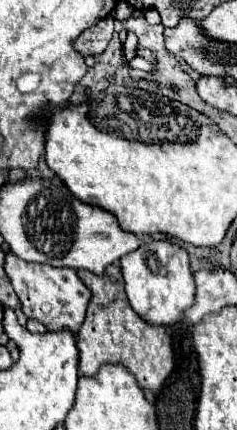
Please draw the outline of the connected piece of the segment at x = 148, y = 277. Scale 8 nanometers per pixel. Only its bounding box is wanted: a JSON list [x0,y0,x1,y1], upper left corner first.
[121,240,195,326]

